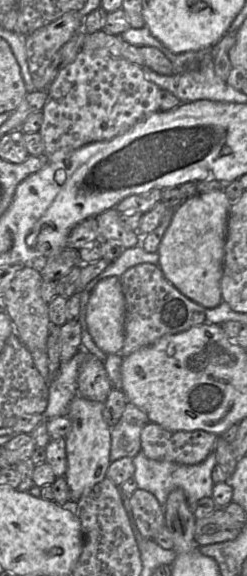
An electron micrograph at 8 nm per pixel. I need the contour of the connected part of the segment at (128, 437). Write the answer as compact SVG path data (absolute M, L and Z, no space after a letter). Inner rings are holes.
M119 420L111 430L110 462L128 457L133 459L141 451L142 427Z

